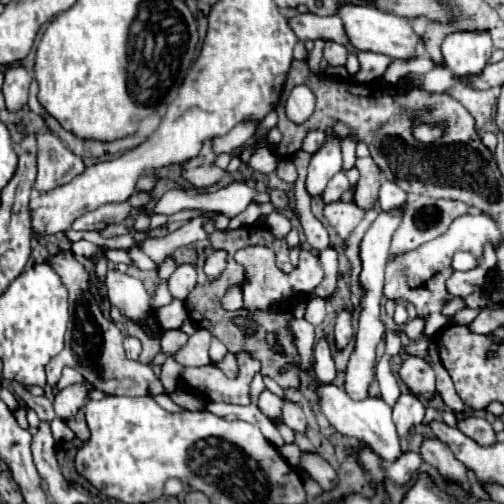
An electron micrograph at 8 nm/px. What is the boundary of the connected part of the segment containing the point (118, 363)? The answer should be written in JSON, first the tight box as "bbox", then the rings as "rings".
{"bbox":[48,251,164,395],"rings":[[[72,251],[56,253],[50,261],[50,265],[56,269],[56,273],[62,277],[66,289],[68,289],[68,303],[70,303],[70,321],[66,331],[66,347],[60,355],[56,355],[48,367],[48,385],[56,385],[60,379],[60,373],[64,367],[78,369],[84,379],[98,391],[104,391],[106,395],[164,395],[164,387],[150,365],[140,365],[136,361],[130,361],[124,355],[122,347],[122,333],[120,329],[102,315],[100,301],[96,299],[96,293],[92,289],[90,277],[86,275],[84,267],[76,261]]]}

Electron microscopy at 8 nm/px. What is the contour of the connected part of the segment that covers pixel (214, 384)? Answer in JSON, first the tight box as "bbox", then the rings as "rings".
{"bbox":[182,353,260,405],"rings":[[[248,353],[238,355],[240,375],[230,379],[218,367],[186,367],[182,371],[184,385],[202,395],[206,401],[222,401],[234,405],[250,403],[250,381],[260,371],[260,361],[252,359]]]}

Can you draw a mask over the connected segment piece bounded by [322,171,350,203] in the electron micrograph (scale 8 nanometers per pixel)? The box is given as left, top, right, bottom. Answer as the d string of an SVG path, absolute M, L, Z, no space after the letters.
M340 171L340 173L336 173L336 175L330 179L330 183L328 183L328 187L326 187L324 195L322 195L322 201L324 201L324 203L334 203L334 201L340 199L340 195L342 195L346 189L350 189L350 183L348 183L348 177L344 175L344 171Z

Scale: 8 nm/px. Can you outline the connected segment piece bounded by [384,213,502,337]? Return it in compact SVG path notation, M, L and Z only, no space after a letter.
M466 213L458 219L454 219L452 225L448 227L448 231L442 233L440 237L436 237L428 243L422 243L420 247L408 251L408 253L392 257L388 261L388 267L386 267L384 295L388 299L394 299L394 301L412 303L416 307L418 317L424 319L424 335L432 337L436 331L440 331L450 321L448 315L442 315L442 309L448 301L454 299L454 295L450 295L448 289L446 289L446 281L454 273L452 255L456 251L468 251L476 257L482 257L484 243L492 243L492 247L498 249L500 241L502 241L500 231L488 215L484 215L484 213Z

